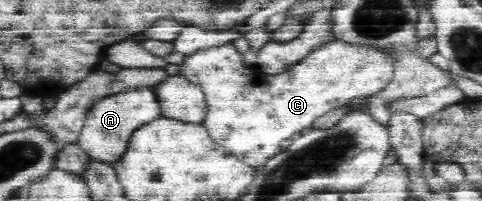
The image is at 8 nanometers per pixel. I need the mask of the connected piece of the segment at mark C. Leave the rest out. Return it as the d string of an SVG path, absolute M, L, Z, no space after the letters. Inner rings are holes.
M416 34L410 44L400 48L336 41L282 74L265 76L266 80L260 84L255 81L259 73L245 65L243 54L233 45L226 45L186 56L180 70L205 92L209 113L203 125L210 136L250 167L260 168L267 159L282 151L284 140L304 132L319 116L340 108L352 96L376 94L387 87L395 78L397 64L404 53L429 60L438 52L435 34Z

